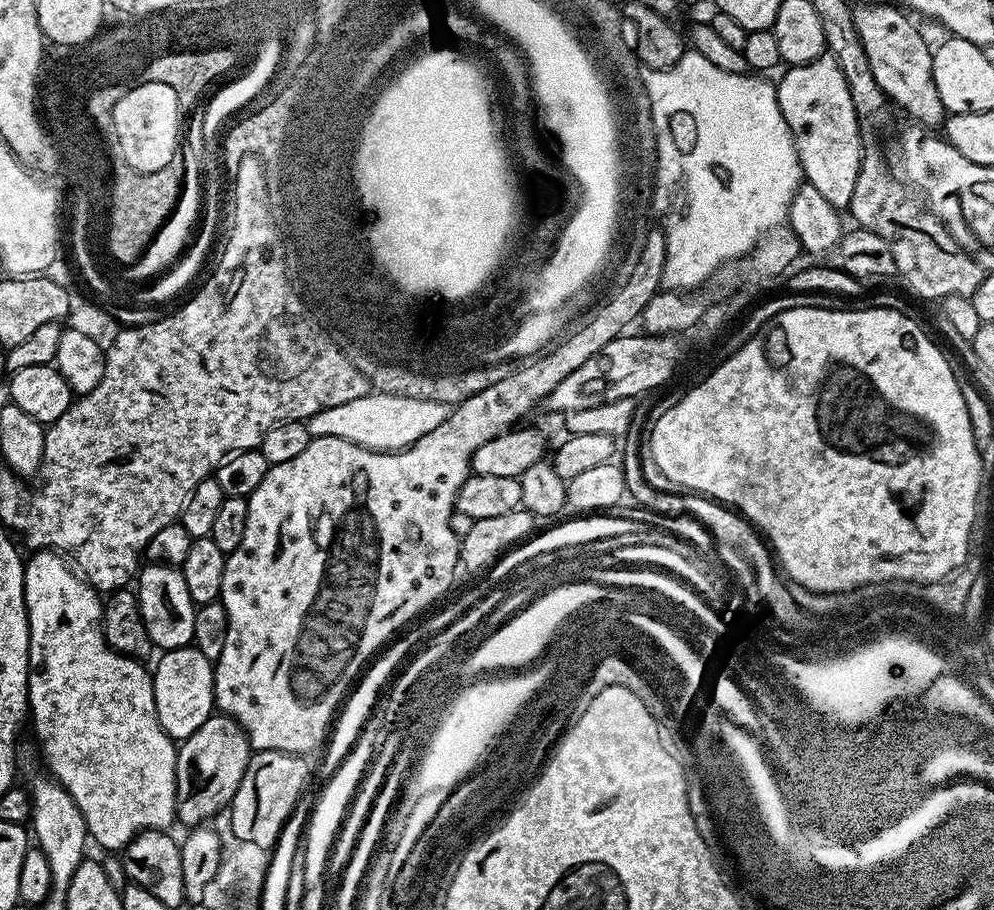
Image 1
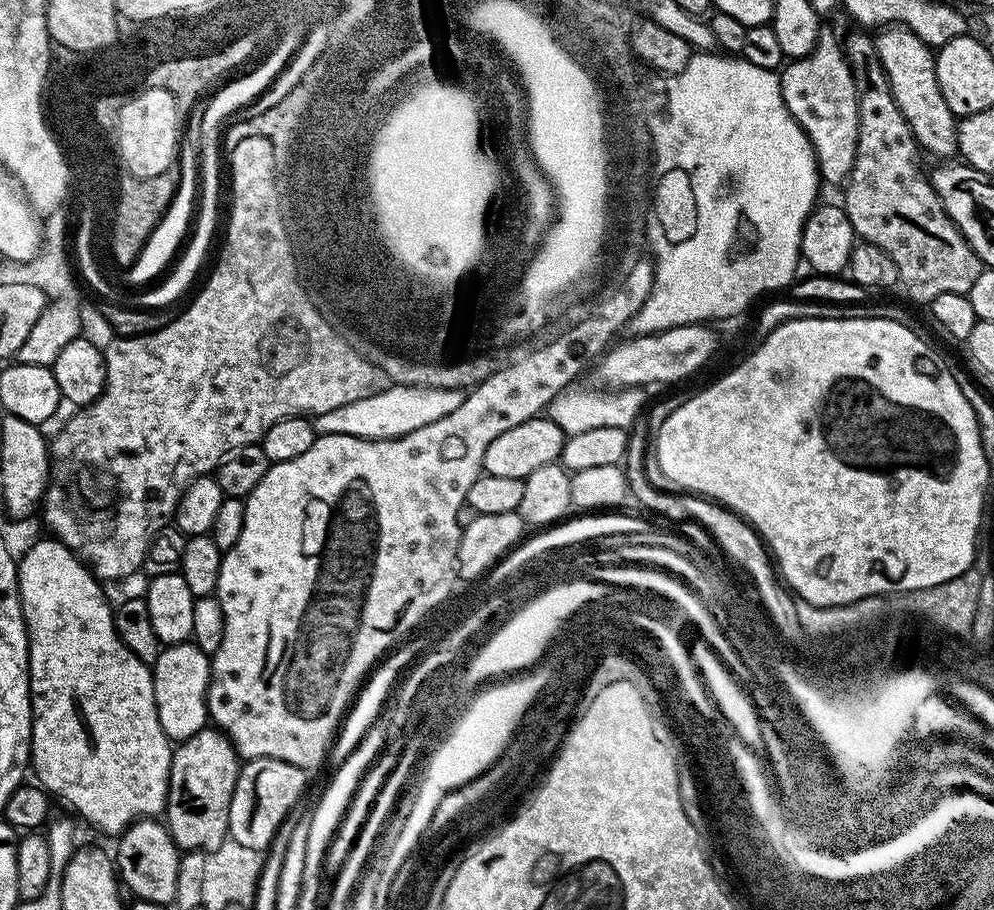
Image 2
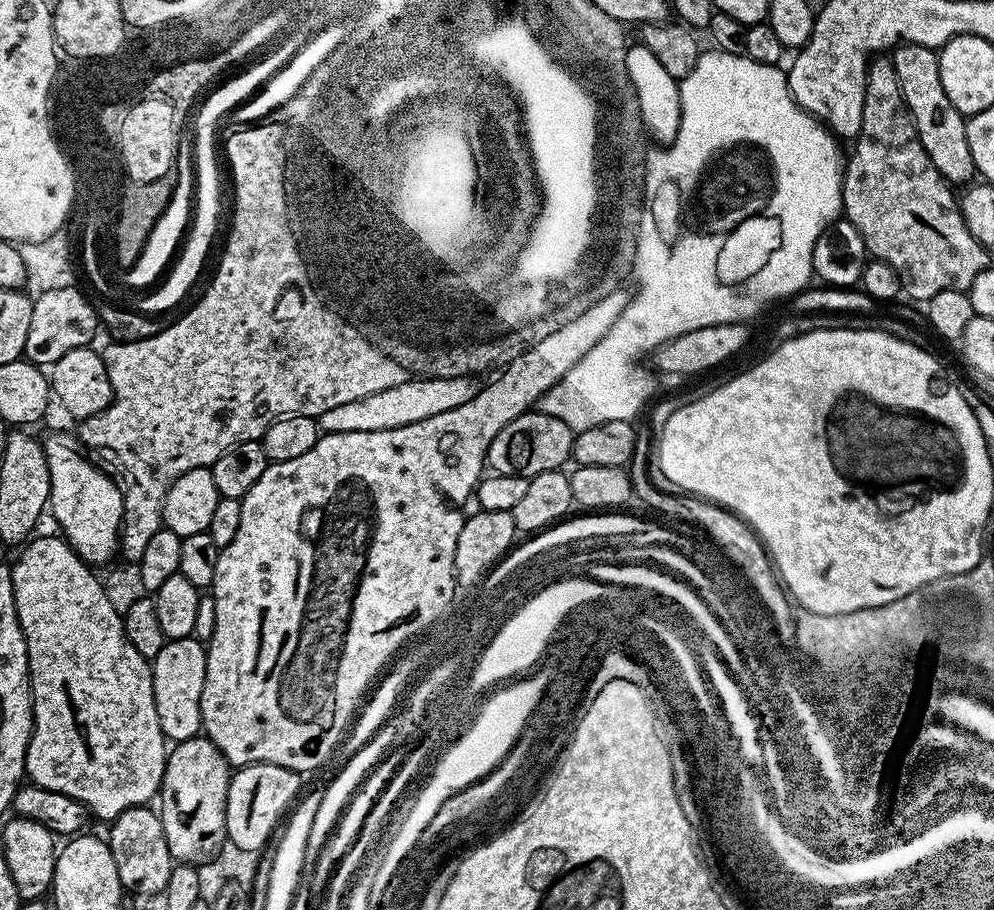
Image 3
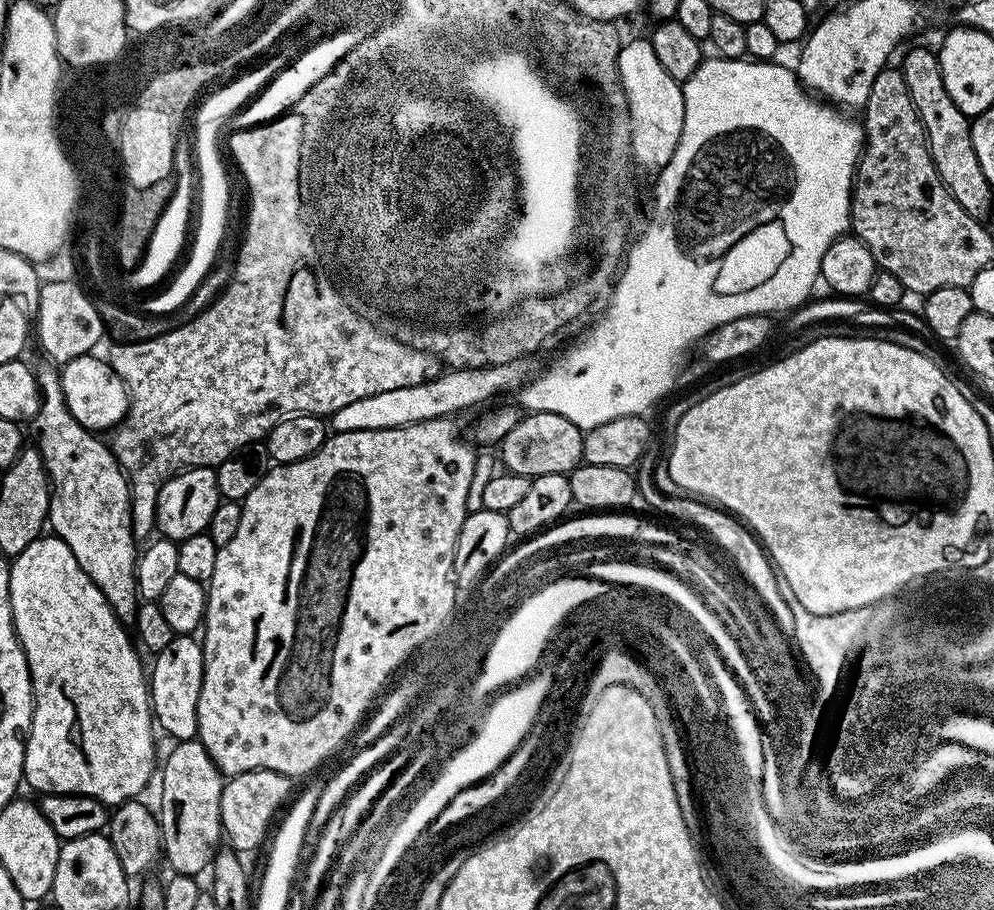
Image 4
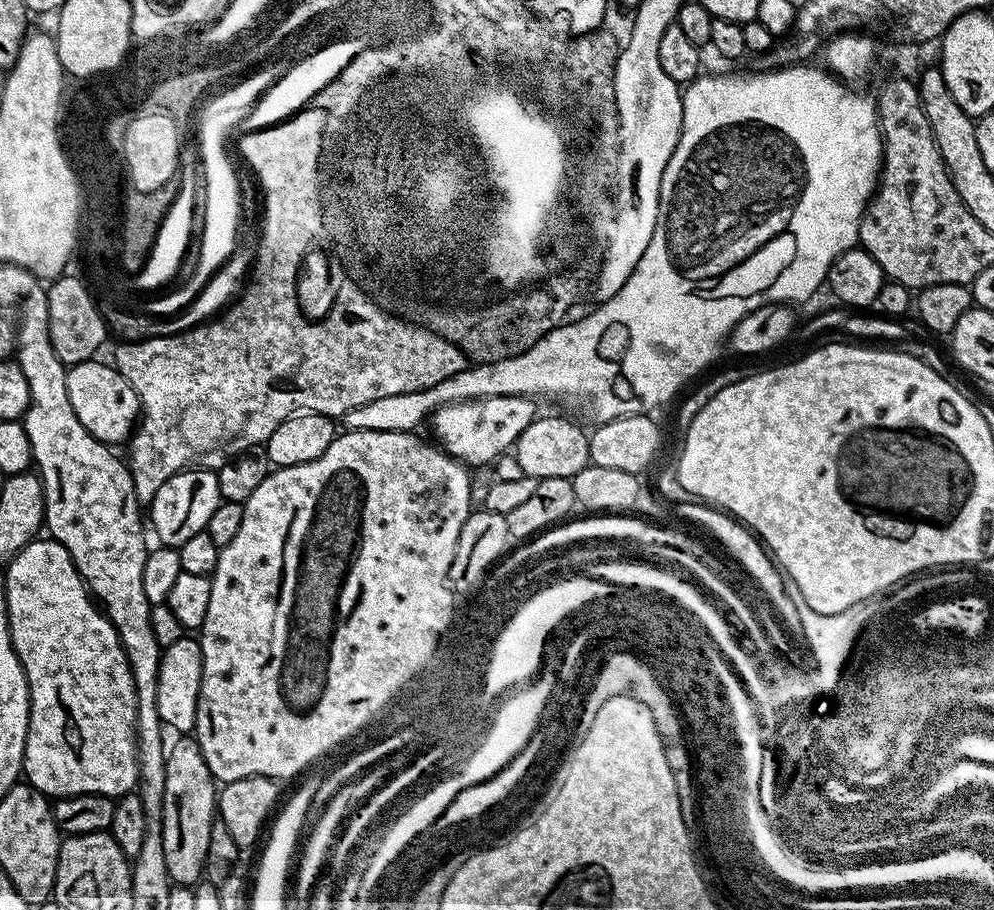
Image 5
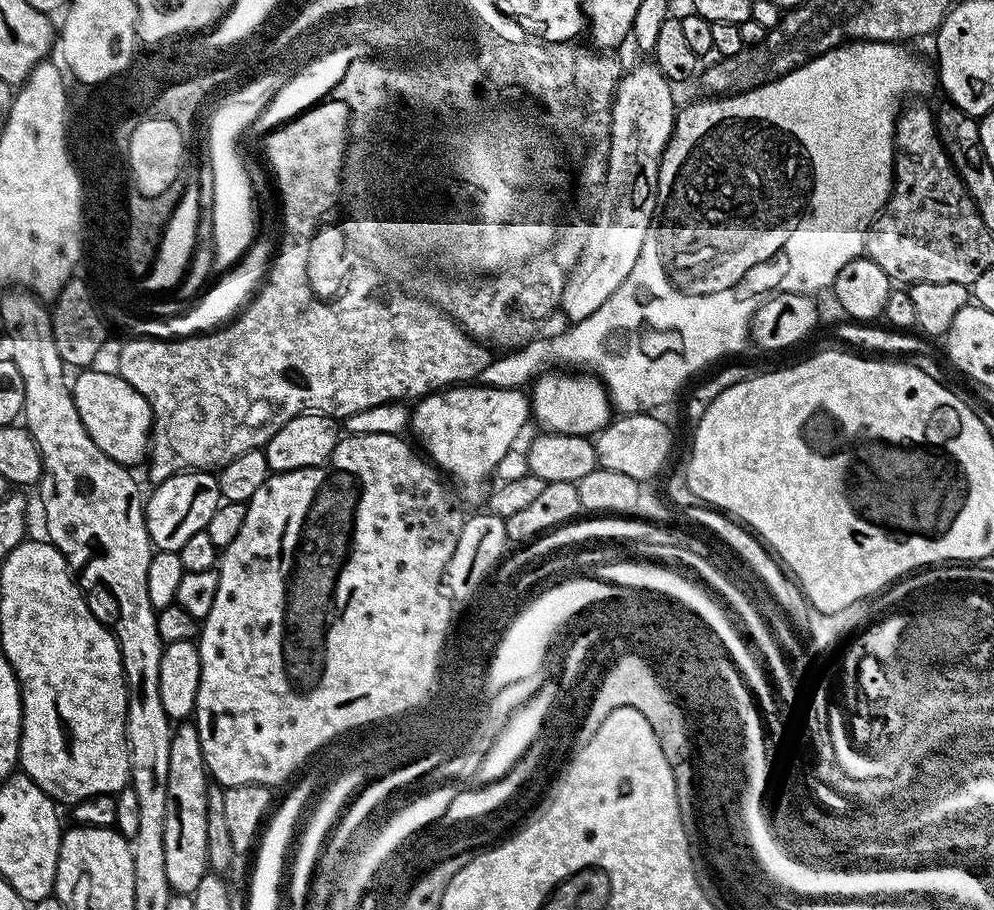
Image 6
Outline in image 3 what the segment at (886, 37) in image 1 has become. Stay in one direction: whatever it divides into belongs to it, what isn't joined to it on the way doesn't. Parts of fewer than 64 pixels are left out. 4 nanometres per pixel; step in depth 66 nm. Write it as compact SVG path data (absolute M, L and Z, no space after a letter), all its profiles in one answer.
M901 44L891 53L890 59L898 74L908 113L916 120L918 138L922 138L922 146L926 146L926 154L930 154L930 162L934 162L938 174L949 185L967 185L977 171L970 154L970 142L966 142L966 117L950 98L946 98L946 90L942 90L939 55L926 46Z

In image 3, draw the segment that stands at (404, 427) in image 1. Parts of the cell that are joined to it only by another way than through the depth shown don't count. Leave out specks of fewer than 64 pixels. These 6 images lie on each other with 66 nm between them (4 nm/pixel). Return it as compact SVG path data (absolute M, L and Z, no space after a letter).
M474 376L409 378L402 386L394 386L394 390L382 390L382 394L374 394L370 398L362 398L358 402L346 402L346 406L326 410L326 414L319 416L318 423L321 433L324 434L397 428L406 426L410 422L422 422L422 418L443 414L445 410L454 410L454 406L463 406L465 402L470 402L470 398L474 398L474 394L480 392L481 387L481 381Z

